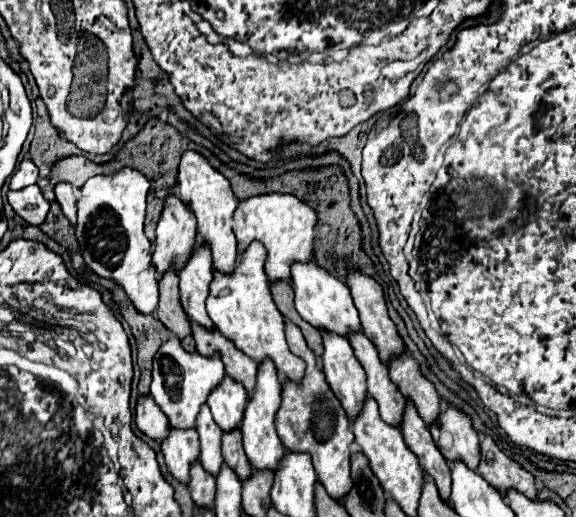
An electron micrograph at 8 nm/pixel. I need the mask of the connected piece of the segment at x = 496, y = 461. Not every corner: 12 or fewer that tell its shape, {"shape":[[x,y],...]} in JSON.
{"shape":[[490,436],[478,474],[502,496],[516,490],[536,500],[534,476],[510,460]]}

